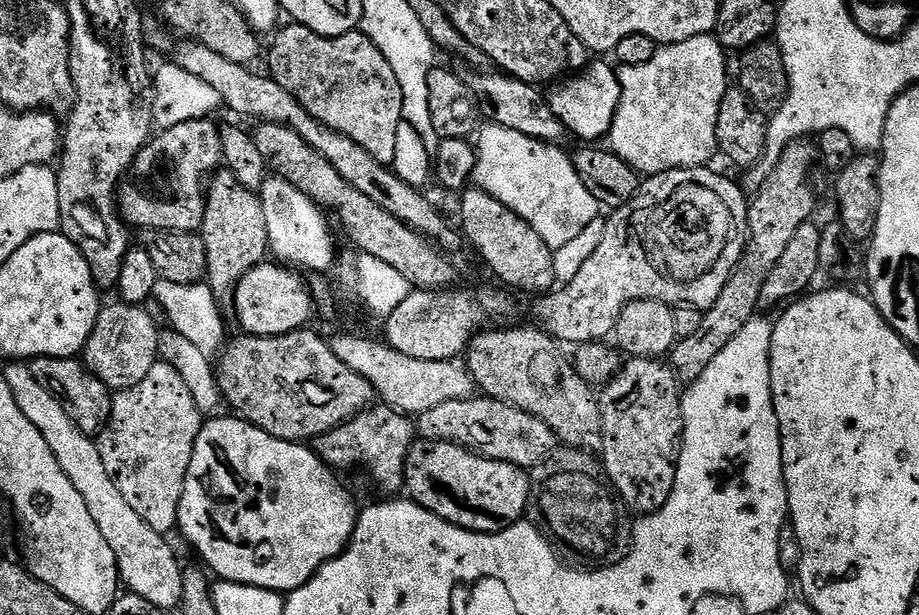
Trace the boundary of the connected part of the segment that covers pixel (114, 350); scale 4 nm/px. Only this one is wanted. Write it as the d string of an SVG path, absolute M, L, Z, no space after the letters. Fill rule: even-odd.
M115 302L101 307L98 322L86 342L82 359L102 383L113 390L138 386L146 374L158 363L161 329L156 329L147 307L139 304Z

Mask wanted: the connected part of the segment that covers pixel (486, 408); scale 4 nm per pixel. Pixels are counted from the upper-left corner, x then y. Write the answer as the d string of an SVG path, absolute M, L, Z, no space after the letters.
M483 394L473 395L466 400L442 402L442 406L434 406L434 410L419 413L418 432L423 439L445 440L451 444L462 444L471 452L478 452L481 456L498 462L510 462L525 470L532 470L535 464L542 463L555 448L558 448L556 435L552 433L546 422L534 418L534 414L526 414L526 410L518 410L512 404L494 400Z

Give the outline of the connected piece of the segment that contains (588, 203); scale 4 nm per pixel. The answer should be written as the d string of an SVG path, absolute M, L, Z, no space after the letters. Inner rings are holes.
M495 122L485 123L479 129L479 136L480 141L474 144L475 183L534 226L538 238L542 238L546 246L553 250L566 246L570 238L582 234L582 230L601 215L602 206L594 194L586 190L572 165L571 155L567 151L564 153L560 146L518 134L518 130L506 130L506 126Z

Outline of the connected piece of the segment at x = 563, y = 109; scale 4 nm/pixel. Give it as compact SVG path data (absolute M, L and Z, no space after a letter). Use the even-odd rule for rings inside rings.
M589 63L575 74L569 75L561 88L547 93L550 110L564 123L565 129L572 132L580 142L600 142L612 131L612 123L620 105L620 77L617 69L608 64Z

